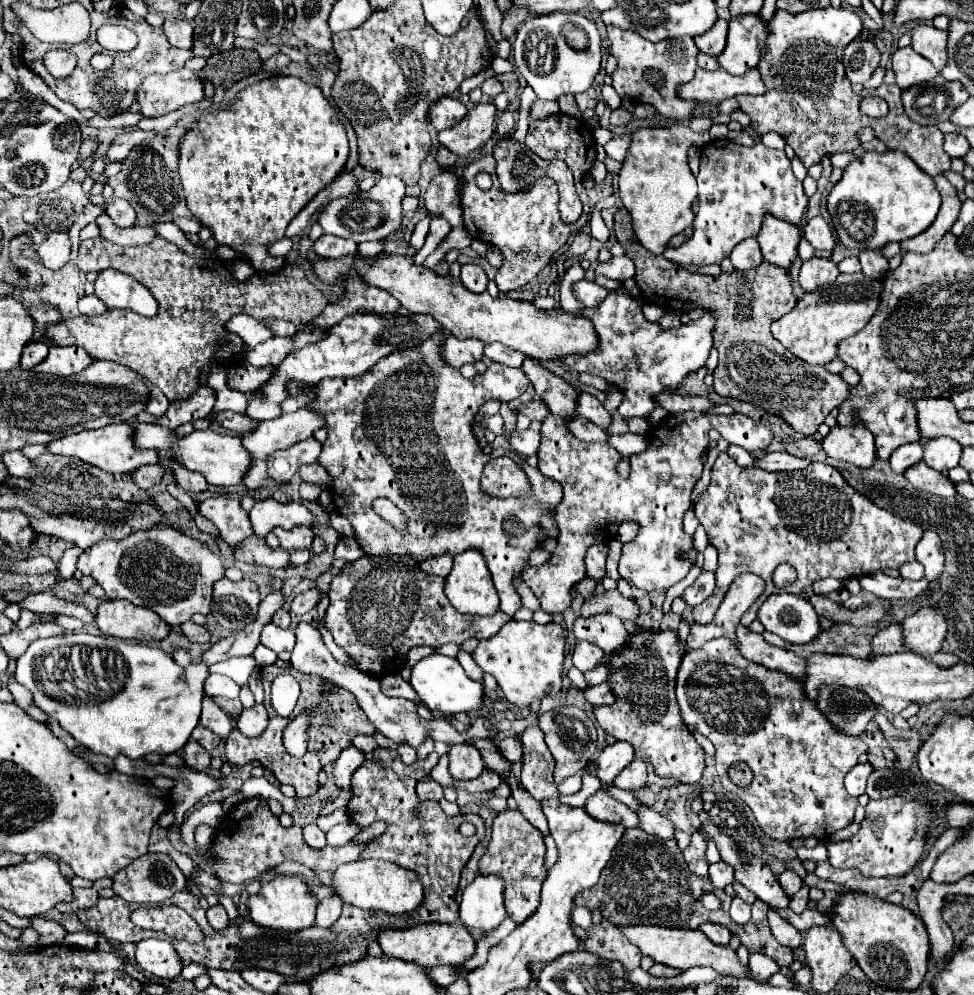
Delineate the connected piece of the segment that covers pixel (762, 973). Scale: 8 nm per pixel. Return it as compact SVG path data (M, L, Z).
M763 953L754 954L754 960L749 960L749 967L753 977L759 977L759 979L769 979L771 975L775 975L781 967L767 955Z

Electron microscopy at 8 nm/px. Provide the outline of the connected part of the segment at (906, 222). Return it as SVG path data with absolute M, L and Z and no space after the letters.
M867 151L863 157L855 159L845 169L841 181L835 183L835 187L827 197L827 209L839 241L845 247L857 251L881 249L891 241L905 241L923 233L935 221L939 207L941 207L941 195L933 183L933 177L923 173L907 155L899 151L887 151L887 153Z

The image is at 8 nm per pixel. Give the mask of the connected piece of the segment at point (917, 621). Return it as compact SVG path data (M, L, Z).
M919 609L915 615L903 621L903 643L909 651L929 657L941 651L941 643L947 633L945 617L939 609Z

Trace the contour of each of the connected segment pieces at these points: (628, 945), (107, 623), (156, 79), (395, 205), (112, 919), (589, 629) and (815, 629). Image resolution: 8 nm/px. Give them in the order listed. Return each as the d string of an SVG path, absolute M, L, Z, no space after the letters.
M603 919L599 925L591 925L585 939L585 951L595 953L609 961L621 961L625 969L639 967L641 951L635 947L621 931L615 927L615 923Z
M103 601L97 609L97 625L105 635L131 639L139 643L161 641L171 627L149 609L131 605L129 601Z
M189 69L167 75L151 75L137 93L137 105L143 117L161 117L183 105L203 99L203 83Z
M379 177L375 187L369 193L349 195L331 201L321 213L319 213L319 225L325 233L353 239L355 243L361 241L377 241L383 237L389 237L395 229L401 227L401 201L405 197L405 183L399 177Z
M115 895L111 899L99 899L95 907L77 911L77 917L91 933L101 933L109 941L137 943L141 941L137 935L139 929L131 923L129 911L131 903Z
M601 613L595 617L577 617L575 621L575 637L595 643L605 653L619 651L627 641L629 631L623 621L611 613Z
M793 593L769 595L759 609L759 621L789 643L811 643L821 631L813 605Z

